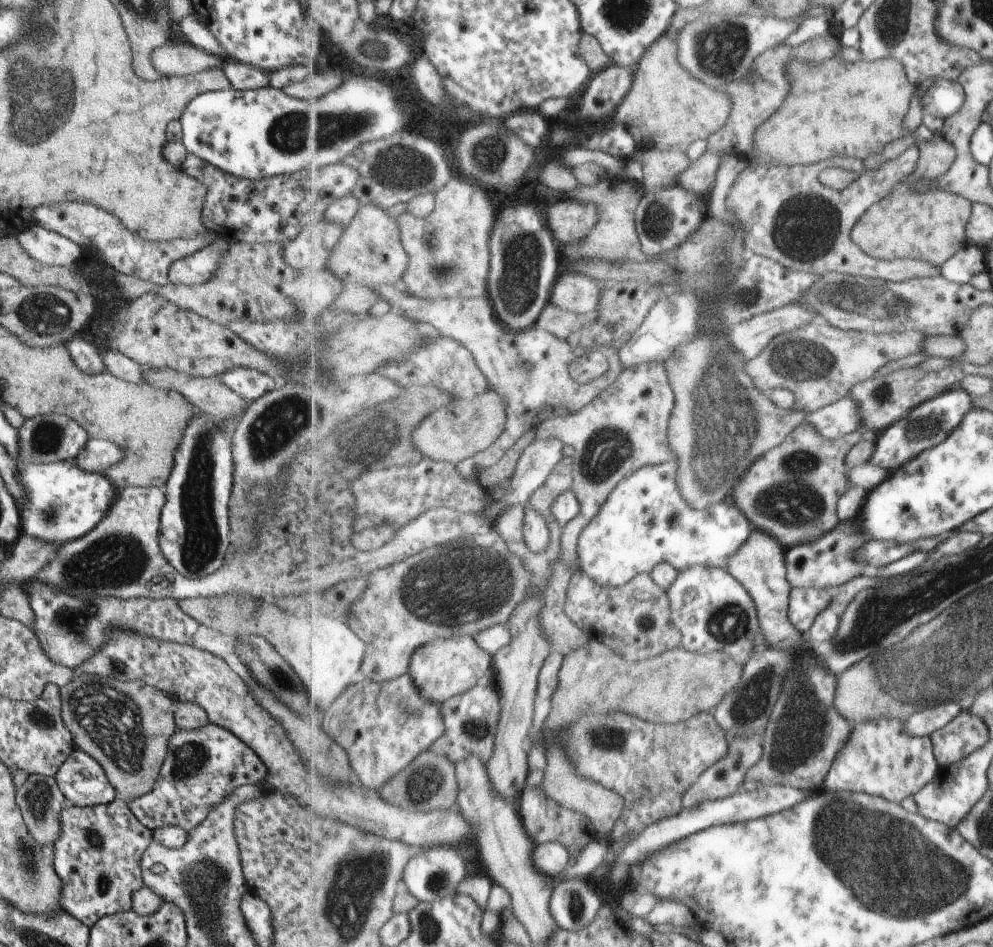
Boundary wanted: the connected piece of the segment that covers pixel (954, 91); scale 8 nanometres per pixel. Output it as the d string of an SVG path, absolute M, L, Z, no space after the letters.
M939 79L923 89L924 112L946 119L957 114L966 101L966 92L957 80Z

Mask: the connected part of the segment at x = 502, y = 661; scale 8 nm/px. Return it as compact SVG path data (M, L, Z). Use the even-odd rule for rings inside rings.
M565 457L544 483L533 493L530 504L541 511L550 526L552 541L550 547L544 553L534 553L526 543L524 535L526 505L511 505L507 507L492 525L507 543L511 552L518 554L531 577L535 577L534 595L527 599L521 607L515 611L514 618L507 625L512 639L505 648L500 647L493 660L494 678L492 683L500 692L502 698L502 715L496 734L496 745L491 760L486 764L487 772L494 792L510 803L518 802L524 789L527 787L527 774L529 774L529 748L532 740L529 740L529 732L533 726L533 714L535 714L535 695L538 694L538 678L542 671L546 658L554 651L555 644L548 637L543 628L543 614L546 608L546 589L552 582L556 572L556 565L562 553L562 529L554 518L552 508L554 502L574 486L574 457Z

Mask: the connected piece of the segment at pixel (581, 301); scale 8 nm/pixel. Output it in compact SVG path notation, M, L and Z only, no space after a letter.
M569 271L558 276L549 303L564 311L593 314L604 285L590 276Z

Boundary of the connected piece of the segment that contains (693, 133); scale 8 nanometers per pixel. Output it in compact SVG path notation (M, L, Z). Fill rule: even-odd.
M663 35L656 40L633 69L633 84L617 108L614 119L623 123L639 147L693 144L721 130L732 111L732 100L725 89L708 87L688 73L678 61L678 47Z

